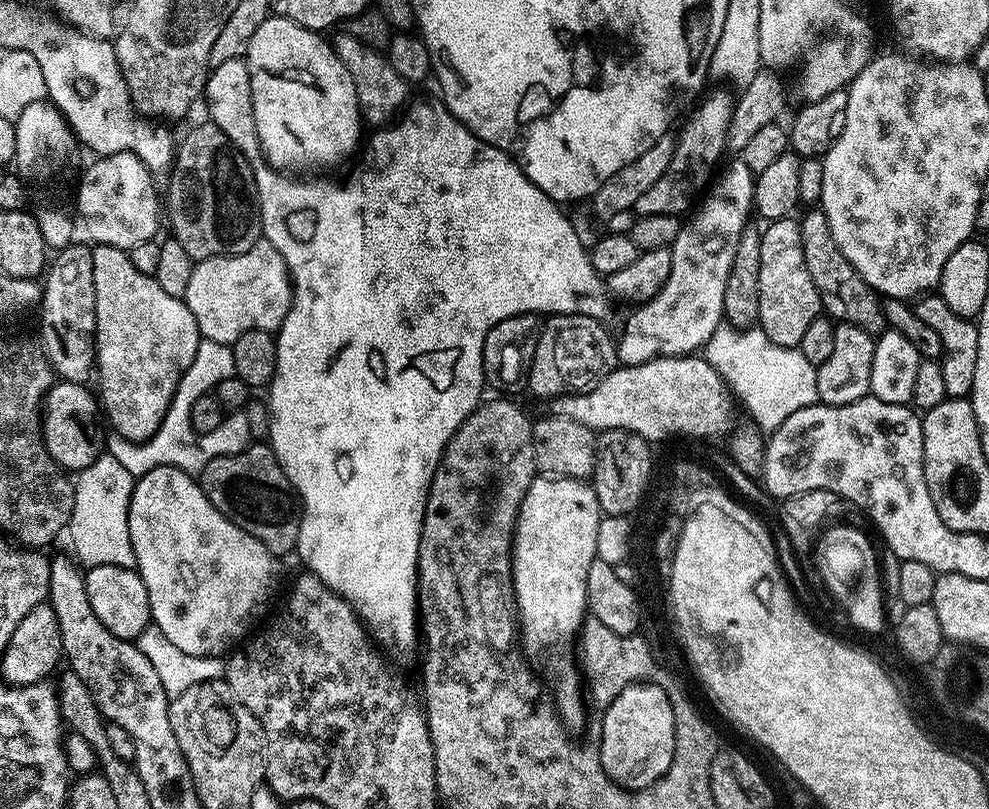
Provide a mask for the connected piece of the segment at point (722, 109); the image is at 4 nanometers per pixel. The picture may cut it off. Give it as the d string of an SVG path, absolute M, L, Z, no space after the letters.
M710 92L691 109L692 117L685 122L680 137L674 140L670 166L666 166L666 174L662 174L662 178L658 178L658 182L654 182L654 186L650 186L650 190L646 190L642 198L638 198L634 209L636 216L670 214L683 217L697 203L701 193L709 187L713 179L712 167L719 162L720 155L725 155L726 152L726 138L734 103L733 93Z

